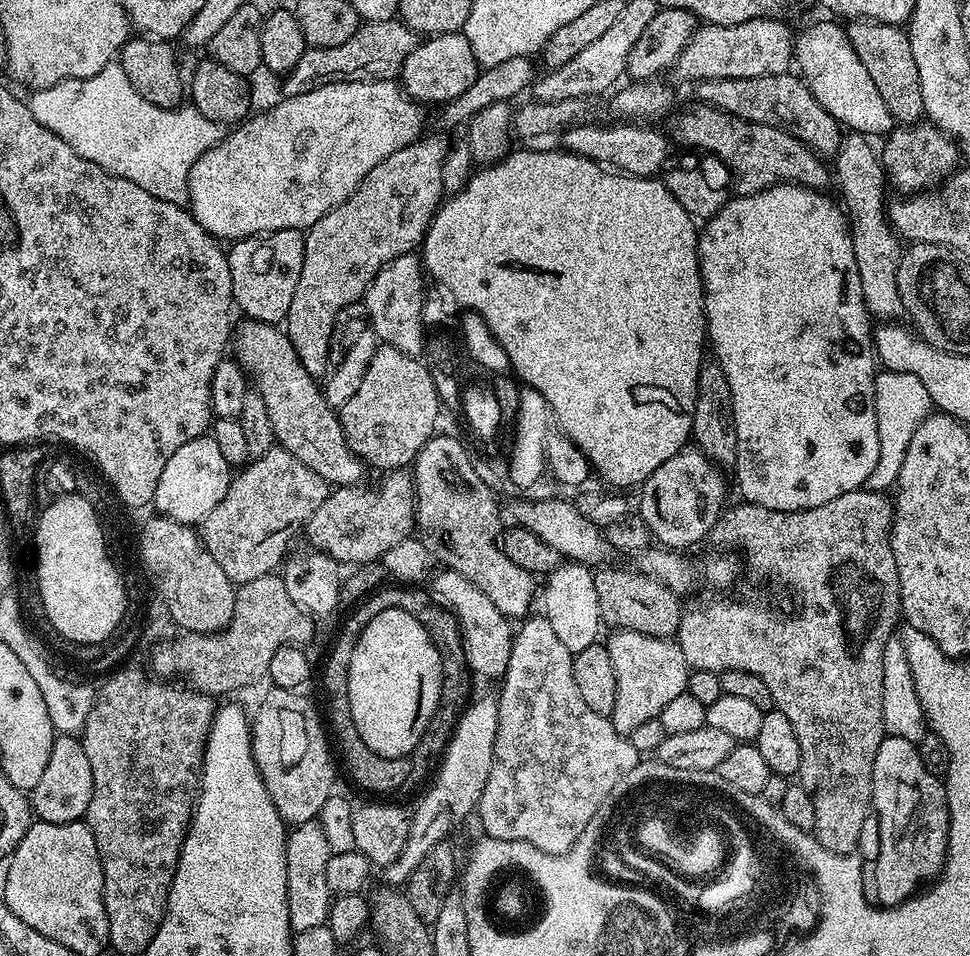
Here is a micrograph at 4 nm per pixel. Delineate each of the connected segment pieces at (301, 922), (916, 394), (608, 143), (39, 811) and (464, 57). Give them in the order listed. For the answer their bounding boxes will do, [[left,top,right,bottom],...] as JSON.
[[286,821,334,933],[867,371,934,492],[562,122,668,177],[30,735,94,824],[398,31,478,106]]

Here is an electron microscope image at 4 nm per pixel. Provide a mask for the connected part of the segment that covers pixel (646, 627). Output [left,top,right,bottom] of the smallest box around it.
[594,566,682,637]

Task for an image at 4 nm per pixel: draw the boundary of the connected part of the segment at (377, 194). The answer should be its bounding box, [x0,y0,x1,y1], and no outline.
[286,135,450,378]

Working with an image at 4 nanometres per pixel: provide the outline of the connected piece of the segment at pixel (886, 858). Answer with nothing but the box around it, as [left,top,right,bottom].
[858,735,948,906]

